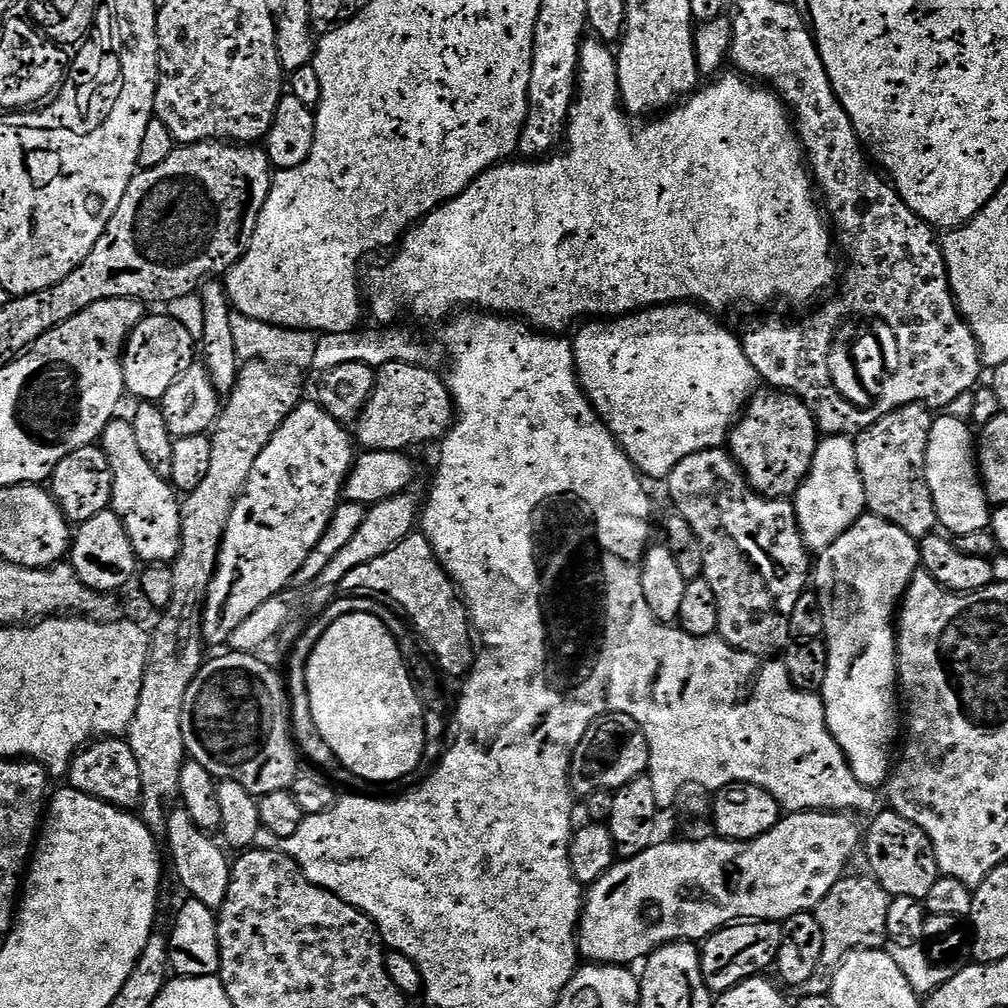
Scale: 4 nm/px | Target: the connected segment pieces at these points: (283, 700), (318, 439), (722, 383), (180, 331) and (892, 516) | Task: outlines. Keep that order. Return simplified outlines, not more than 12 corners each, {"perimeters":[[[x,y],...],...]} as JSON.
{"perimeters":[[[256,654],[205,659],[185,753],[257,798],[298,775],[285,681]],[[319,402],[282,422],[230,514],[205,645],[281,595],[354,463]],[[692,302],[571,337],[580,389],[637,472],[724,448],[757,391]],[[148,314],[128,336],[124,387],[159,402],[197,363],[197,337]],[[907,404],[855,437],[867,511],[938,528],[926,482],[933,413]]]}

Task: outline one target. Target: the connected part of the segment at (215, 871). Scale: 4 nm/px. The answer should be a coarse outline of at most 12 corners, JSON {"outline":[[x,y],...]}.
{"outline":[[183,806],[166,841],[187,895],[219,910],[230,856]]}

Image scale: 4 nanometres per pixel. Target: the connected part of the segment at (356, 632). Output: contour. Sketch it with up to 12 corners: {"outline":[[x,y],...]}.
{"outline":[[348,616],[308,659],[310,711],[353,777],[426,751],[424,705],[380,620]]}

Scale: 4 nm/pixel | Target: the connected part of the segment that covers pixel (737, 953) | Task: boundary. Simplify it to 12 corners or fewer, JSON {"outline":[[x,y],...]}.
{"outline":[[737,922],[699,945],[706,986],[719,994],[775,965],[776,922]]}

